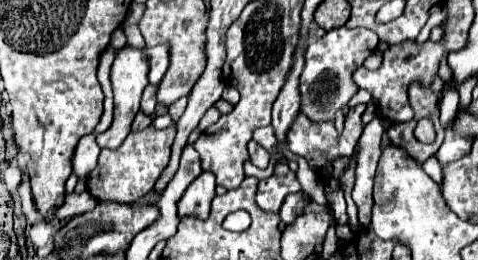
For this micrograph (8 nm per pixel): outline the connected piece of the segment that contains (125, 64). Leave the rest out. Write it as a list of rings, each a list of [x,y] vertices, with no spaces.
[[[124,46],[122,50],[118,50],[116,60],[112,64],[112,88],[114,88],[114,124],[110,130],[106,130],[104,134],[96,136],[96,142],[100,148],[118,148],[124,138],[130,134],[130,126],[134,116],[140,110],[140,98],[144,88],[148,86],[148,64],[146,64],[146,54],[138,48],[132,46]]]

